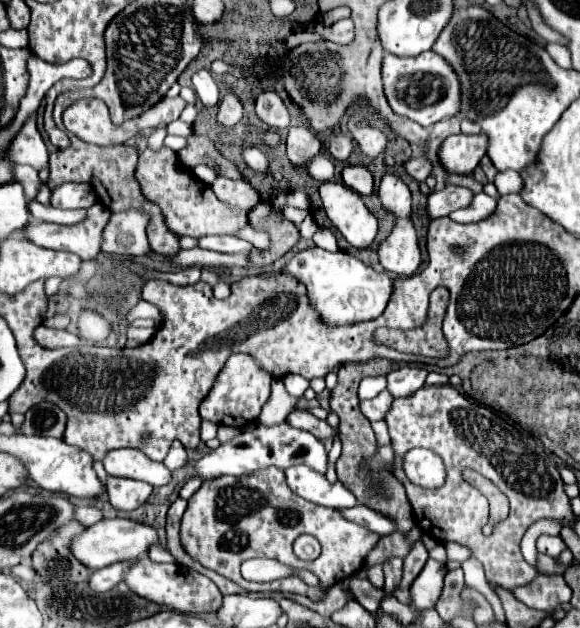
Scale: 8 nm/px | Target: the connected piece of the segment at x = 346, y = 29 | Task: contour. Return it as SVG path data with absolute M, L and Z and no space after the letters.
M346 18L333 23L331 27L323 27L321 23L311 23L309 29L319 31L325 39L335 43L351 43L354 39L354 24L351 18Z

